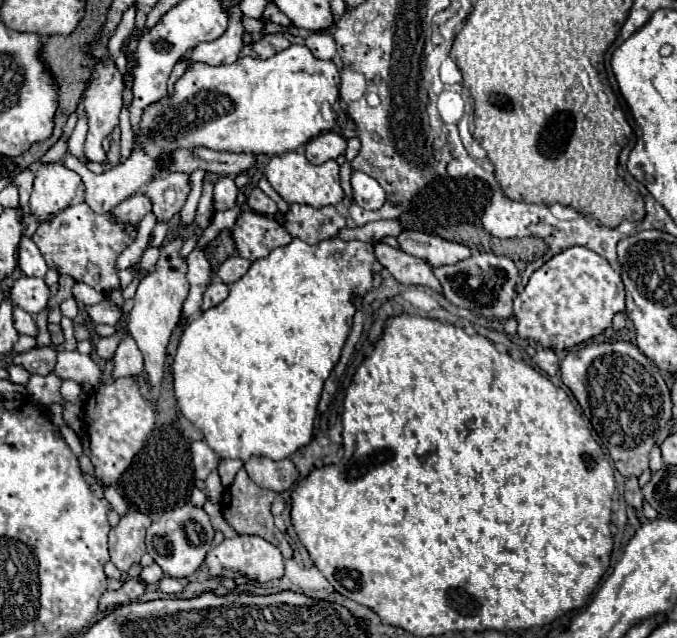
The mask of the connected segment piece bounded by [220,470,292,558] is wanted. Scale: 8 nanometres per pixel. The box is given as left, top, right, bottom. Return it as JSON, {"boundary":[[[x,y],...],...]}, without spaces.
{"boundary":[[[240,470],[236,474],[234,482],[224,490],[224,494],[220,498],[220,510],[222,510],[224,520],[234,528],[236,534],[256,534],[256,536],[272,538],[272,540],[276,540],[276,546],[280,548],[284,558],[290,558],[292,556],[290,544],[284,538],[274,538],[276,536],[276,526],[274,526],[274,518],[272,518],[272,512],[270,512],[270,504],[272,504],[274,496],[276,496],[276,492],[256,486],[256,482],[252,482],[248,478],[246,470]]]}

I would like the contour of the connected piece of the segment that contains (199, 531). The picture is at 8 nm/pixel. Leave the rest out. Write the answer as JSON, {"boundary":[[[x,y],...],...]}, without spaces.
{"boundary":[[[188,502],[176,510],[164,512],[156,522],[152,522],[152,526],[146,532],[146,548],[166,576],[186,578],[194,574],[204,562],[208,550],[212,548],[212,538],[214,528],[210,524],[208,514],[202,508],[196,508]]]}

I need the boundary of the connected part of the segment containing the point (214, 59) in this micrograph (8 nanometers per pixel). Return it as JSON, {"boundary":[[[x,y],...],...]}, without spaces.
{"boundary":[[[230,4],[228,6],[230,10],[230,24],[228,24],[228,30],[212,40],[212,42],[200,42],[190,54],[188,54],[188,60],[190,62],[206,62],[210,66],[222,66],[222,64],[232,64],[236,62],[240,50],[244,48],[244,26],[242,26],[242,10],[240,10],[240,4]]]}

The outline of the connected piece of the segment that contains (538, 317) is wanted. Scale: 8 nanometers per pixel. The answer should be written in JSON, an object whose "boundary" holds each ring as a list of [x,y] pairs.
{"boundary":[[[570,246],[554,254],[532,272],[524,290],[514,298],[518,336],[556,352],[598,336],[612,324],[612,316],[622,310],[624,284],[620,274],[600,254],[584,246]]]}

